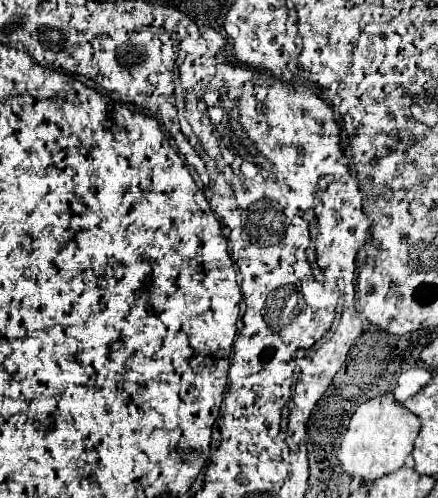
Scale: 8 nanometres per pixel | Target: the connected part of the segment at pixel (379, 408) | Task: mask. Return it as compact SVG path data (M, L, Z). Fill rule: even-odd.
M381 393L373 399L367 399L355 415L351 417L349 429L341 441L339 447L339 461L353 479L361 481L375 481L395 469L399 469L407 457L413 451L413 443L417 439L417 431L421 429L421 423L411 411L405 411L403 405L399 405L393 397L393 393Z

